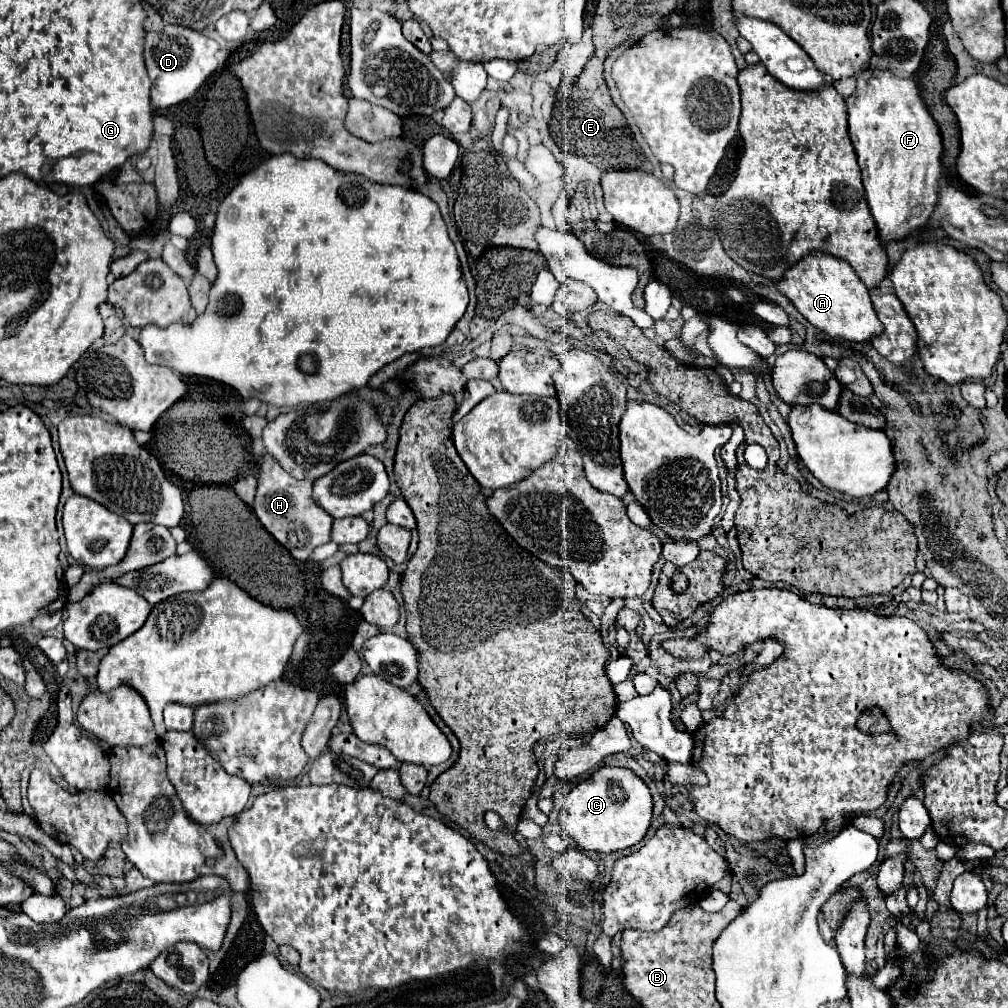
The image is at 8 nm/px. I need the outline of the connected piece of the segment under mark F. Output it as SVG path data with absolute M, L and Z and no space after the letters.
M868 67L856 77L856 91L846 99L846 109L850 139L858 155L866 199L878 225L880 239L884 243L894 239L900 241L908 233L922 229L936 205L938 179L942 175L942 137L938 123L932 119L926 105L922 103L918 87L912 79L896 77L892 71L882 71L876 67Z

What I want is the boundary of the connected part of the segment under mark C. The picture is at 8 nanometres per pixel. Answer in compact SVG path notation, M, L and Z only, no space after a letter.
M600 767L578 781L560 809L560 825L582 849L614 853L636 845L646 835L652 821L652 795L646 783L624 767Z

